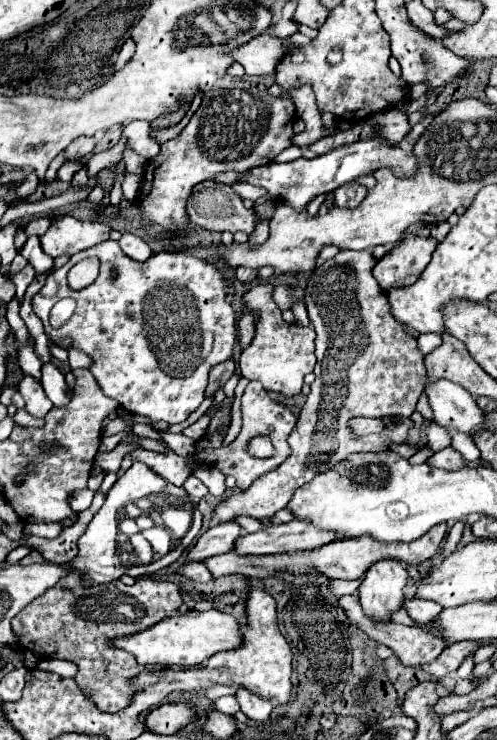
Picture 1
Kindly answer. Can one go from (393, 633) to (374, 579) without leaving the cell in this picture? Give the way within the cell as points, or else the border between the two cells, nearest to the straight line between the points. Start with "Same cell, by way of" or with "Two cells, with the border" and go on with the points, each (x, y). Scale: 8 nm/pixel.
Two cells, with the border (357, 594), (363, 612), (367, 614), (367, 616), (371, 618), (372, 621), (392, 621)

